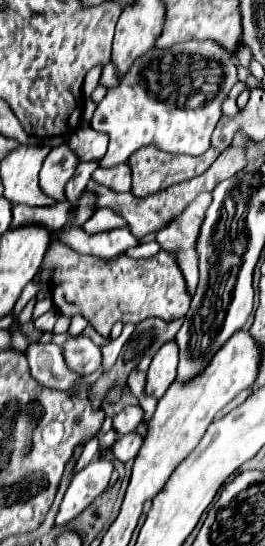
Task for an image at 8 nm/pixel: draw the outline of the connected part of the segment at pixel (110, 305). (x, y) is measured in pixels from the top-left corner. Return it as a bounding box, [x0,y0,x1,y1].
[41,239,189,337]

